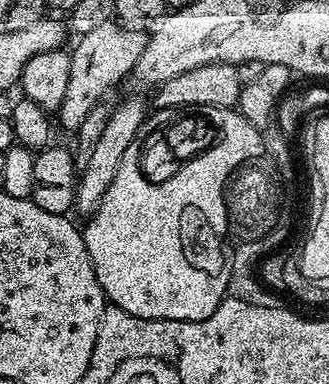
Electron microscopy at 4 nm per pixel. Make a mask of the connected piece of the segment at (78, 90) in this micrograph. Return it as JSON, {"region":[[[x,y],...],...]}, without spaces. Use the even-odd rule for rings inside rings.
{"region":[[[109,22],[76,40],[76,49],[71,49],[70,52],[70,83],[66,85],[66,98],[62,100],[58,113],[62,127],[79,129],[90,110],[94,110],[94,106],[107,97],[104,95],[123,76],[131,77],[132,68],[138,62],[138,58],[142,58],[142,50],[146,50],[148,37],[147,31],[125,28],[119,22]]]}

